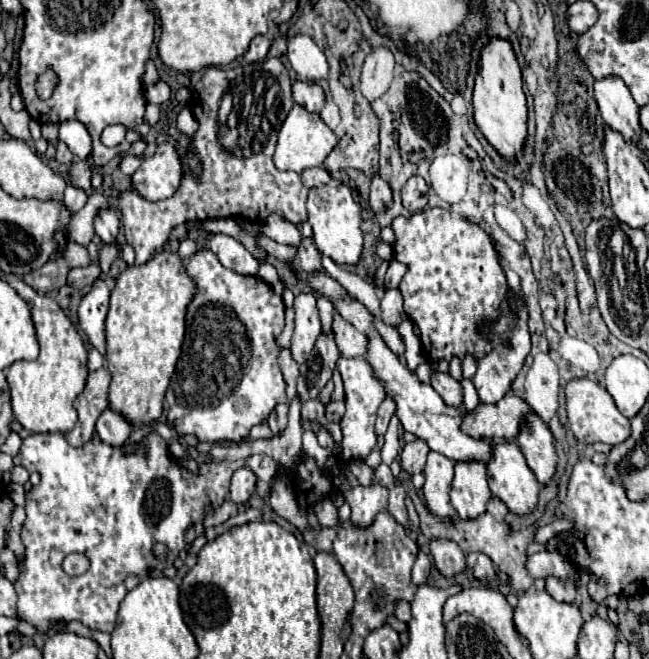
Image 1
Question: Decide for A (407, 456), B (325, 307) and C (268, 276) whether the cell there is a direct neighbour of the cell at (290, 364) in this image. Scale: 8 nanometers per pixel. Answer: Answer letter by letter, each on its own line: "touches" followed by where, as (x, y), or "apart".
A: apart
B: apart
C: apart

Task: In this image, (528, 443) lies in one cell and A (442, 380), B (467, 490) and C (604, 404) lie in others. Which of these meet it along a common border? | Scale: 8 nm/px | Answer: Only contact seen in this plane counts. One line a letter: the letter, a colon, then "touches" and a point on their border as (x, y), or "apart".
A: apart
B: apart
C: apart

